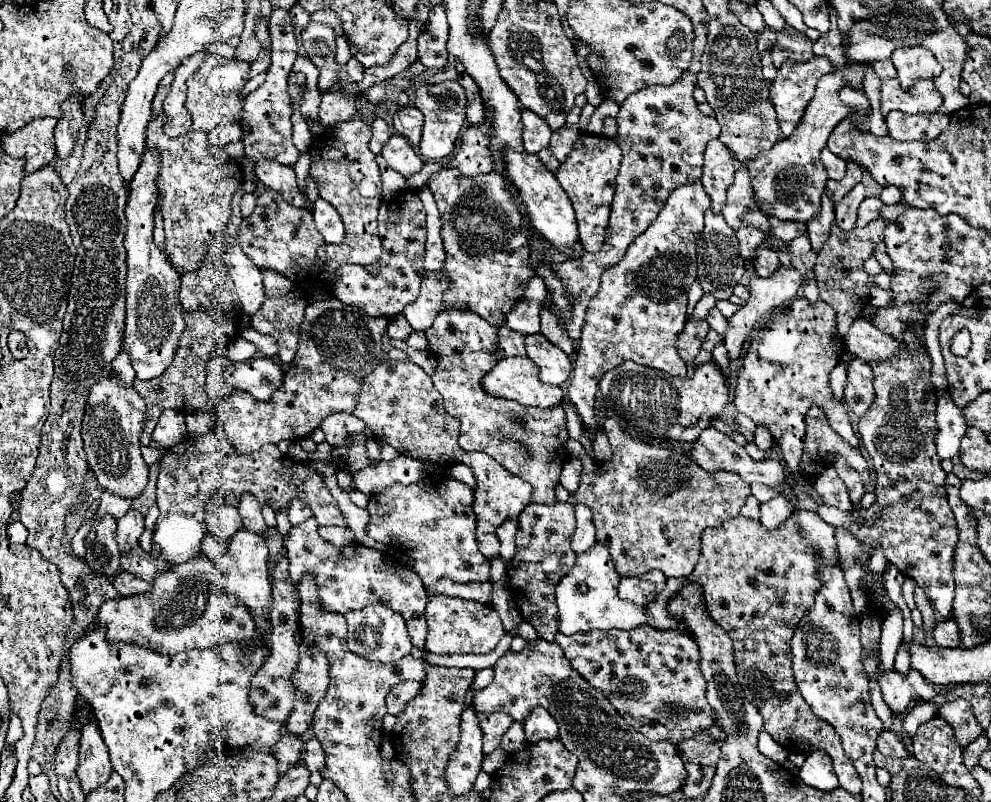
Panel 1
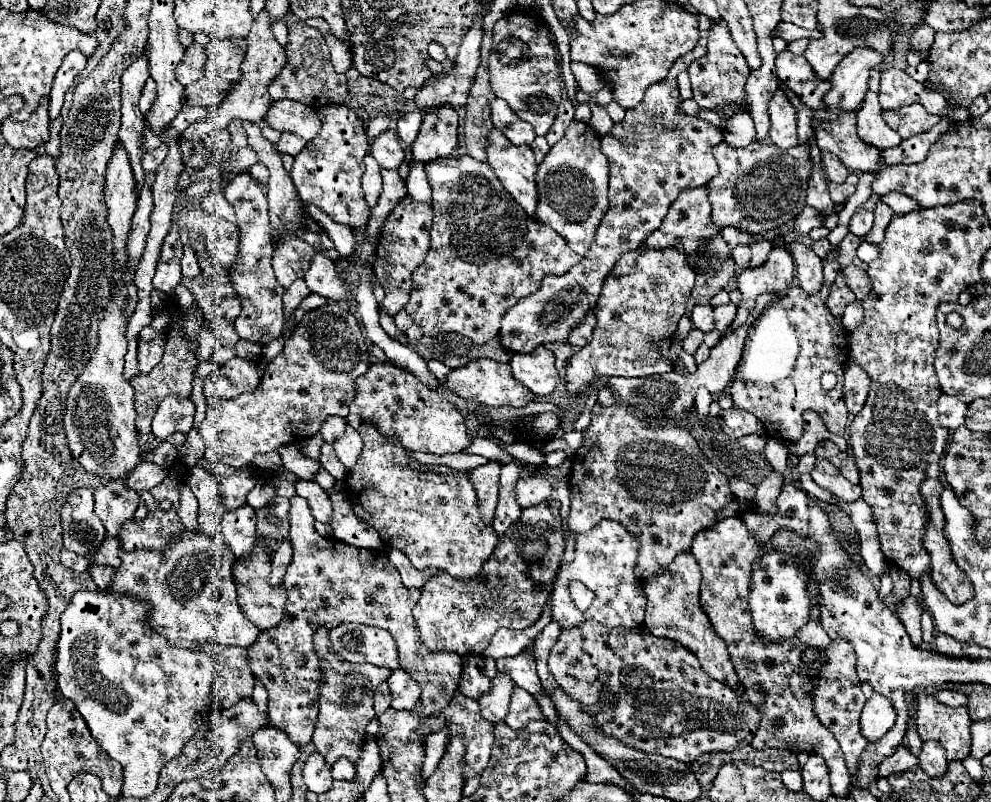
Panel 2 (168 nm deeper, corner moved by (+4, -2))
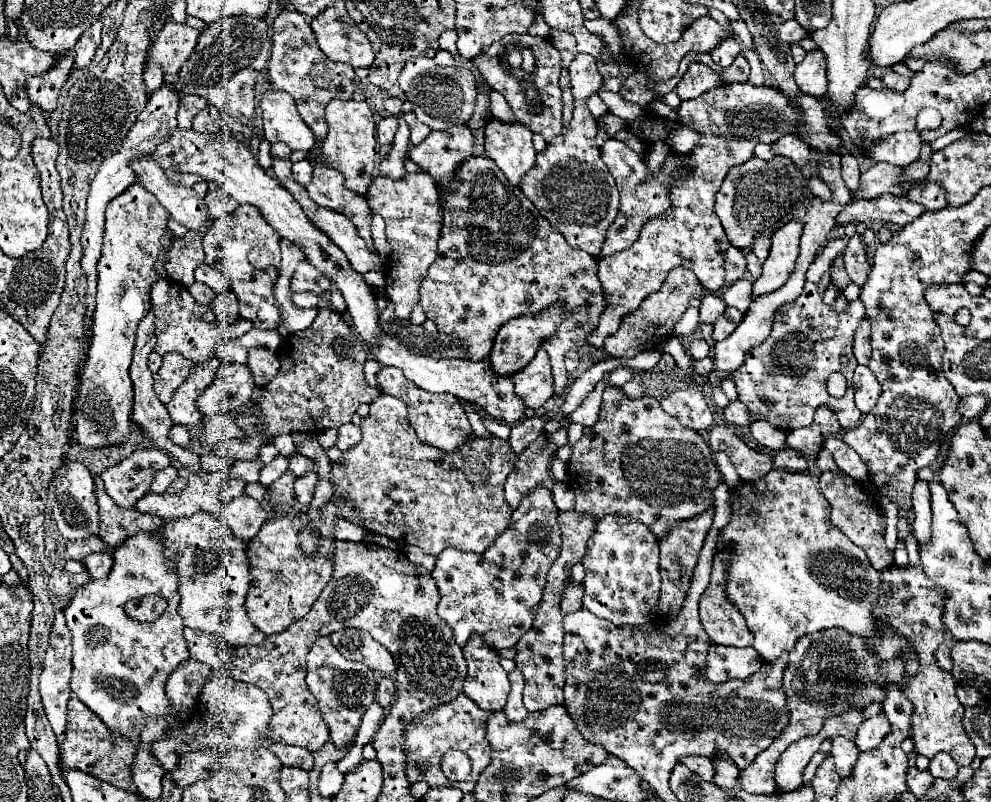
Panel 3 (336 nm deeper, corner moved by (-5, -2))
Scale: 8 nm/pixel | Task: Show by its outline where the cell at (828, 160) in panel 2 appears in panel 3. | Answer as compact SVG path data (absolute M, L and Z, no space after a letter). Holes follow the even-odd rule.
M846 153L842 155L842 179L850 191L856 191L858 187L858 177L860 177L860 163L854 155Z

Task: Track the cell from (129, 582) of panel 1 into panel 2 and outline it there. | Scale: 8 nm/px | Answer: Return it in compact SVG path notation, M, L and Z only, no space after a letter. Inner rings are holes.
M91 565L89 573L99 589L111 587L111 581L113 581L113 567L111 565Z

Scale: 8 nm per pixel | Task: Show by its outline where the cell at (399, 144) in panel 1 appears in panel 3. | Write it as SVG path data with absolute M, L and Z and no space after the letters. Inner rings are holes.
M386 117L386 119L382 119L382 121L378 123L378 127L376 127L376 133L378 133L376 139L378 139L378 143L380 143L380 145L392 145L396 131L398 131L398 119L396 119L396 117Z

